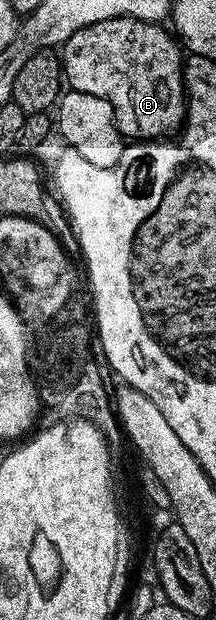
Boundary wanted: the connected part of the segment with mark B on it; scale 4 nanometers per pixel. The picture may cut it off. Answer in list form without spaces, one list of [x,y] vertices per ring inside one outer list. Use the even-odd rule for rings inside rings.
[[[111,18],[77,31],[61,49],[63,53],[61,73],[66,84],[74,92],[97,95],[108,101],[115,109],[115,124],[127,139],[163,139],[174,134],[185,121],[187,112],[187,98],[183,84],[185,57],[181,52],[180,42],[162,28],[164,28],[162,24],[138,21],[137,18]]]

